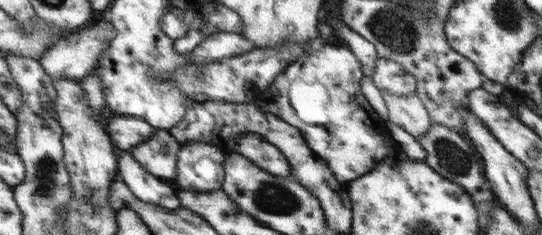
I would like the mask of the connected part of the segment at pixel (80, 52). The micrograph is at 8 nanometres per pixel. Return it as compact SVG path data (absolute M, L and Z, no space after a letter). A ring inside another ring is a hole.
M104 19L101 22L61 38L56 46L51 47L40 59L46 71L54 78L70 78L71 80L85 80L92 72L99 68L100 60L107 49L111 49L112 42L117 38L118 29L111 19Z

